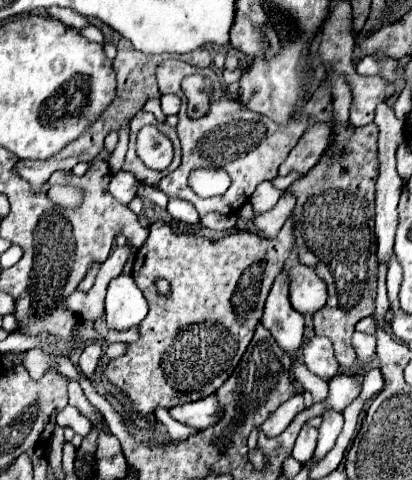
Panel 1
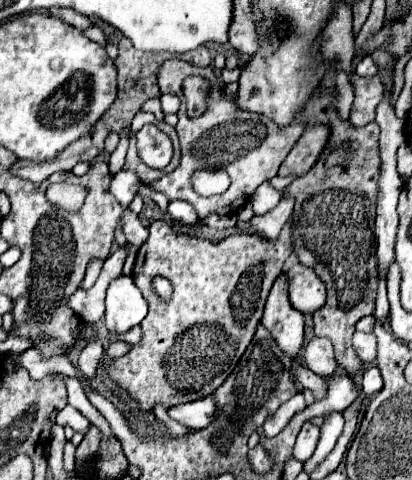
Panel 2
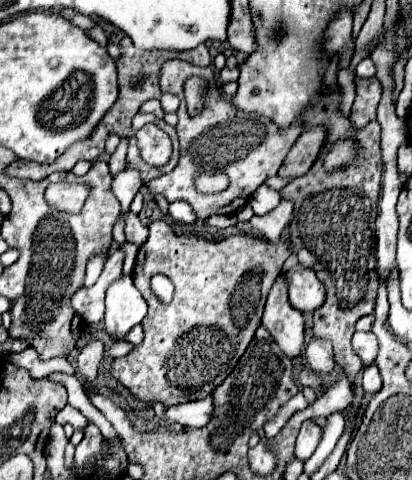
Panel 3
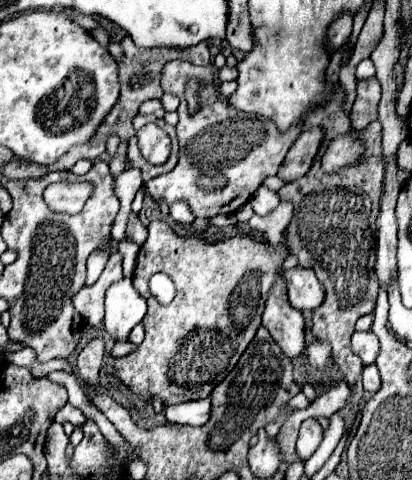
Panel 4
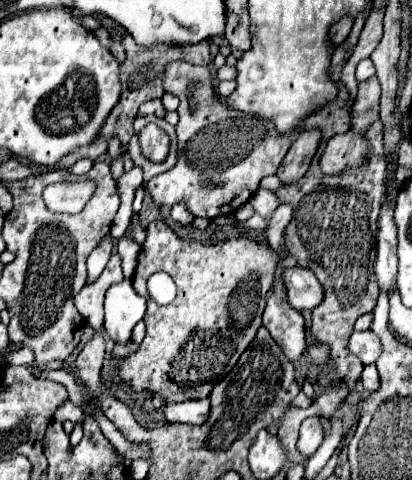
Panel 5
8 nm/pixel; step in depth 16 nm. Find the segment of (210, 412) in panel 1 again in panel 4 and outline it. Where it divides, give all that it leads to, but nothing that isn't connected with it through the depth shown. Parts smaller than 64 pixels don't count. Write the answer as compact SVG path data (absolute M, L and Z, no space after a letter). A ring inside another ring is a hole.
M210 396L204 400L192 400L186 404L174 404L164 410L164 414L170 422L188 424L188 426L204 426L208 422L210 412L212 412Z

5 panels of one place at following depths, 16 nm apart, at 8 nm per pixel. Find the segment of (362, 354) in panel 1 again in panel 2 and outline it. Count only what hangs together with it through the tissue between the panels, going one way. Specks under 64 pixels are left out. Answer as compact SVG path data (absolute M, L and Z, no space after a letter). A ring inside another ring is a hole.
M354 332L352 336L352 346L362 362L372 362L376 358L376 336L366 334L366 332Z

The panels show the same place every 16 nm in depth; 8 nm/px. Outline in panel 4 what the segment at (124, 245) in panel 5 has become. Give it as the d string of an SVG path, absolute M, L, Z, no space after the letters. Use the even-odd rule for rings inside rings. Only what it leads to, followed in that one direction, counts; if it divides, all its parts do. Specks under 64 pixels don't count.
M124 240L118 244L118 250L124 254L124 276L132 276L134 274L134 266L136 266L136 254L140 250L138 244L130 242L130 240Z

